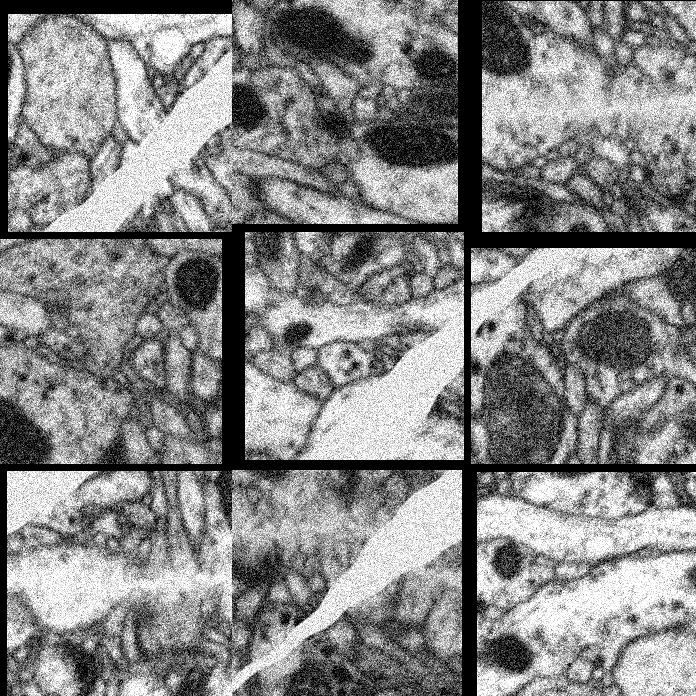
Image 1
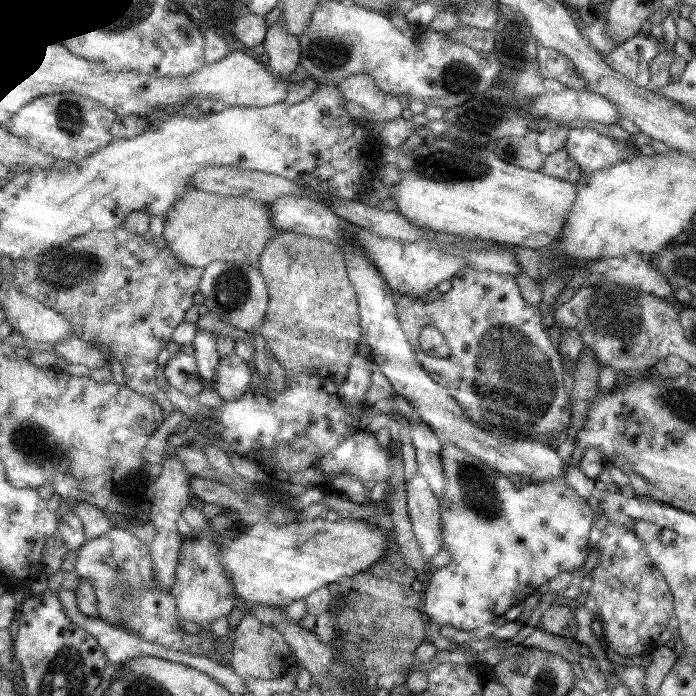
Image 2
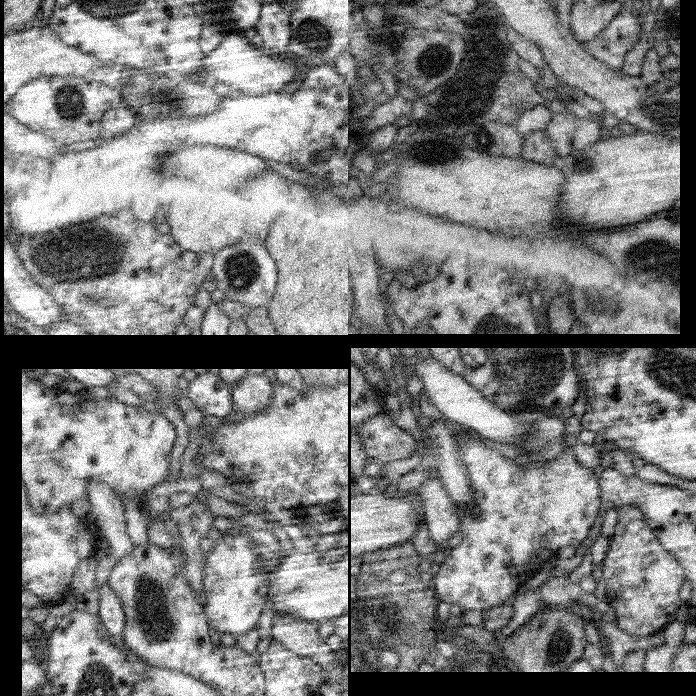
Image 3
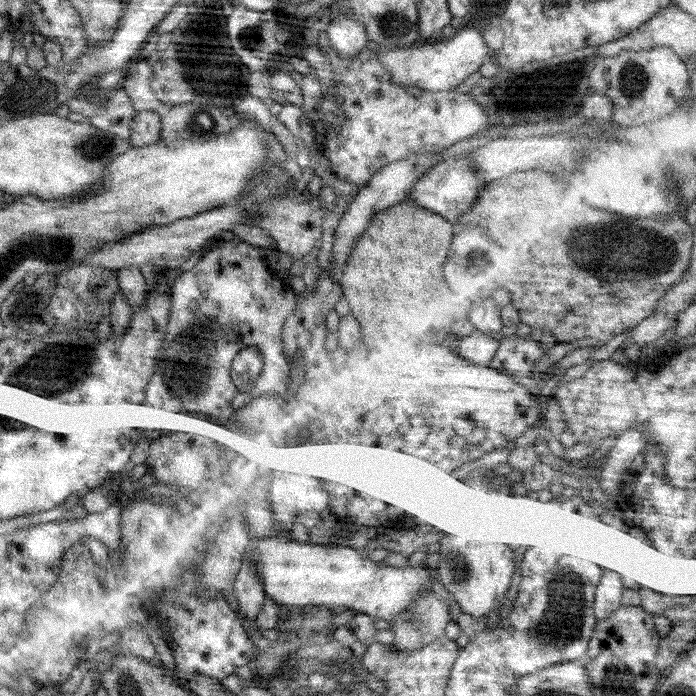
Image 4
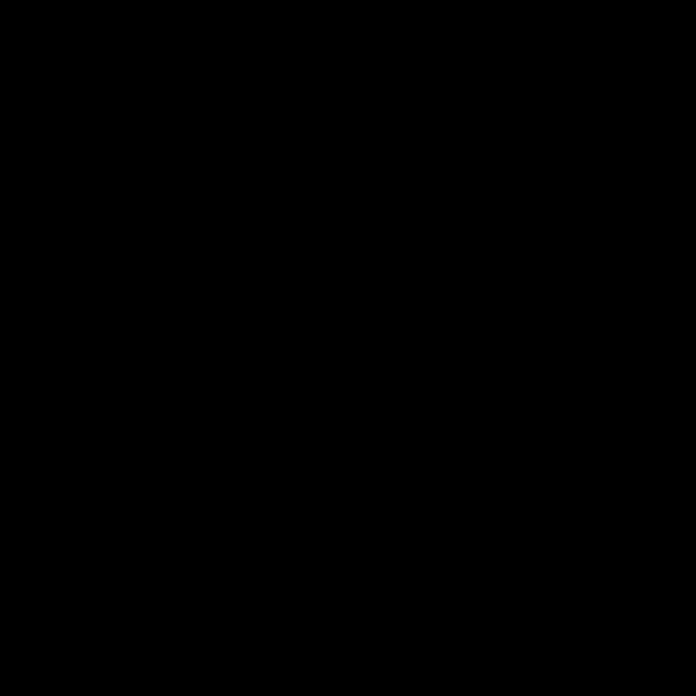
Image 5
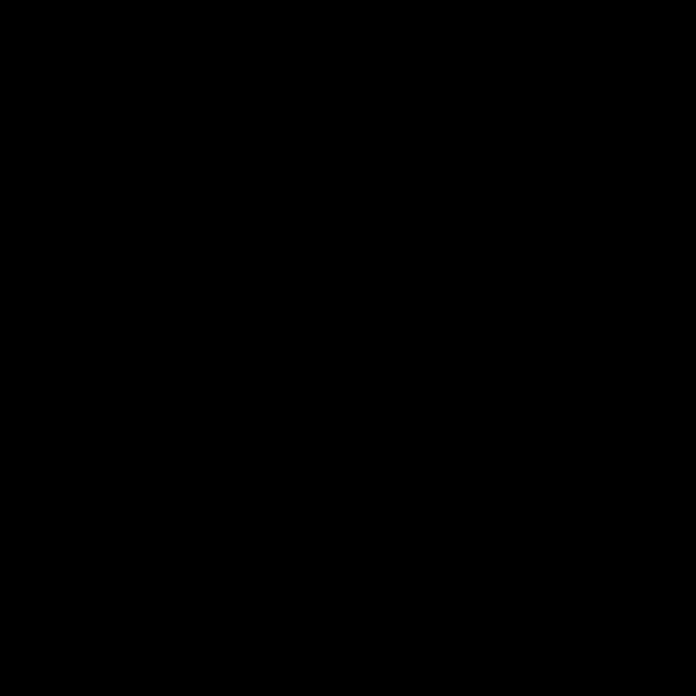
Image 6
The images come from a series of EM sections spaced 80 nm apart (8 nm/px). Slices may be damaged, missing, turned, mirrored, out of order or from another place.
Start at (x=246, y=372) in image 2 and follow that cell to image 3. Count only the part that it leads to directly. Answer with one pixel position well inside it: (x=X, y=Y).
(x=251, y=393)

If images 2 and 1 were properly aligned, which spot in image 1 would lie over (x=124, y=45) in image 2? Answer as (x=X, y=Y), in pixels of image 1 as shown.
(x=572, y=496)

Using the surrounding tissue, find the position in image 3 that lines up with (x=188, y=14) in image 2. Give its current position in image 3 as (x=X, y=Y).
(x=183, y=0)

